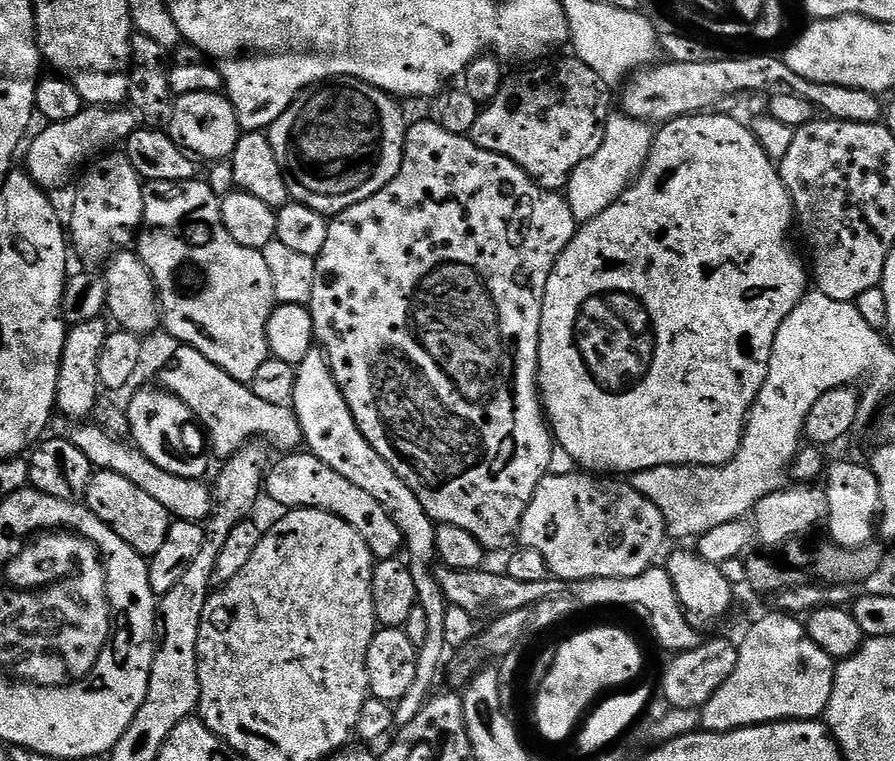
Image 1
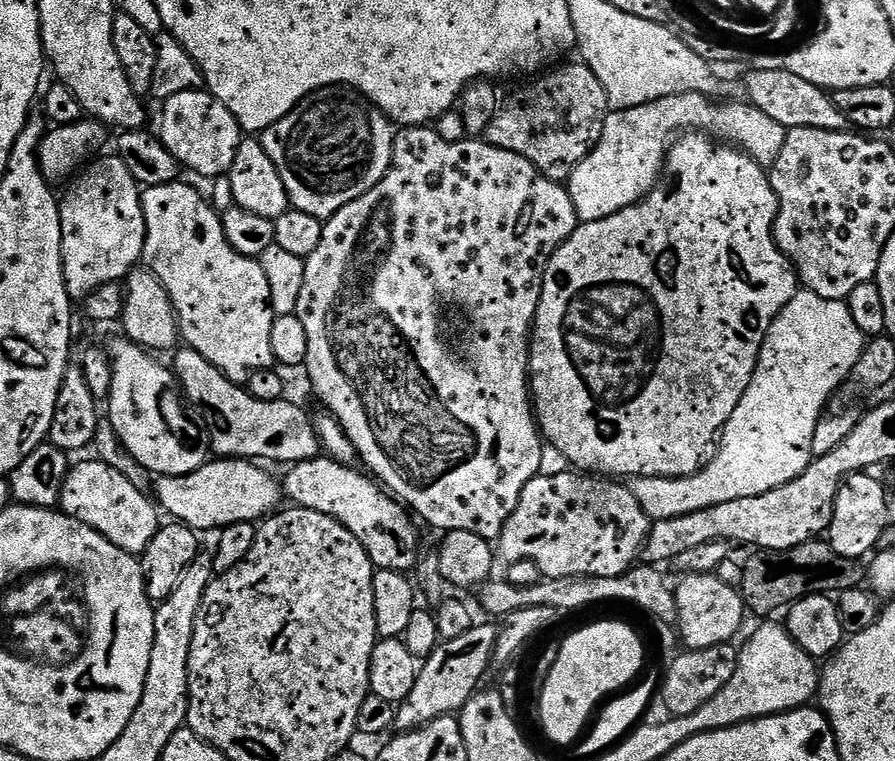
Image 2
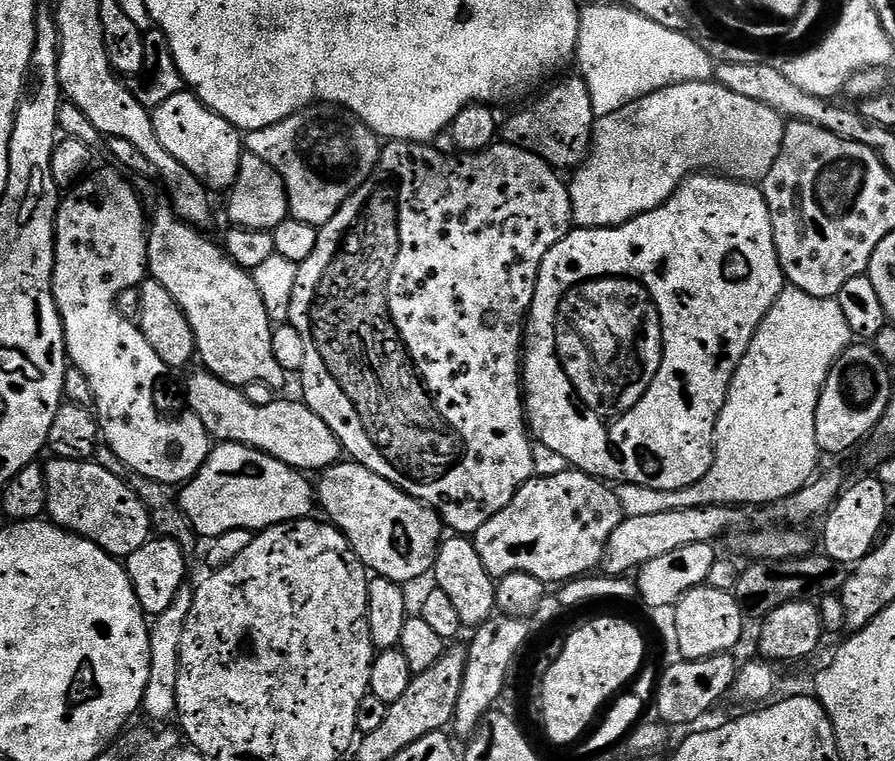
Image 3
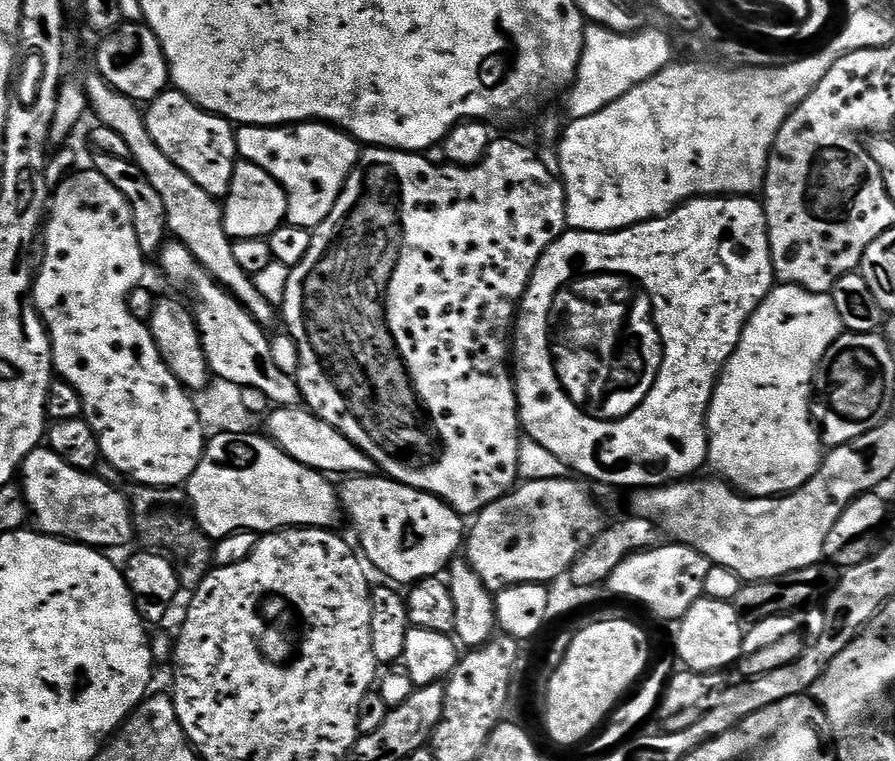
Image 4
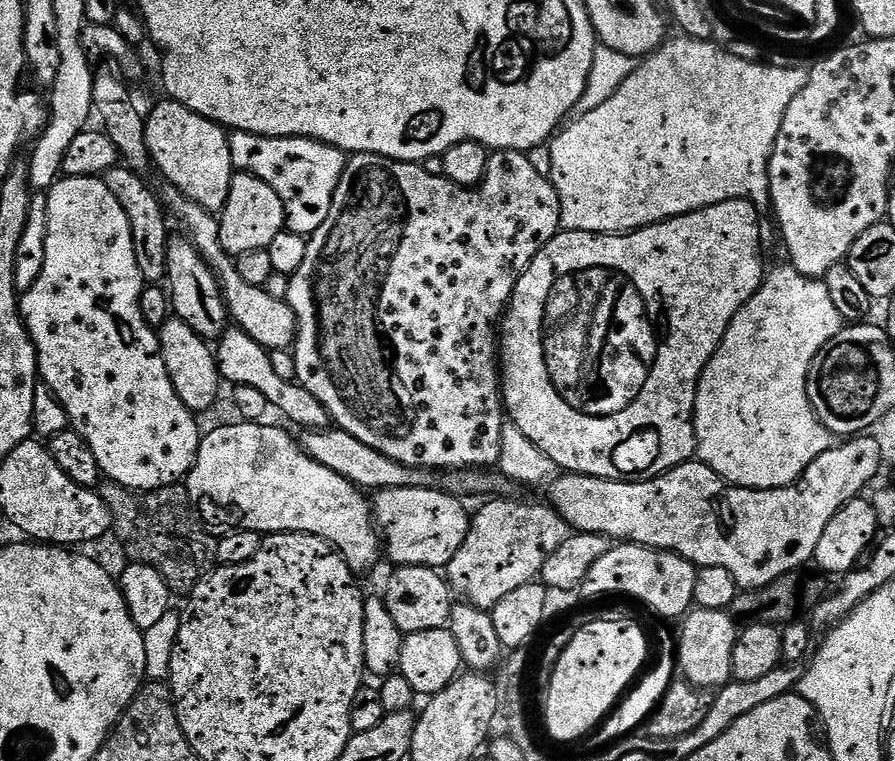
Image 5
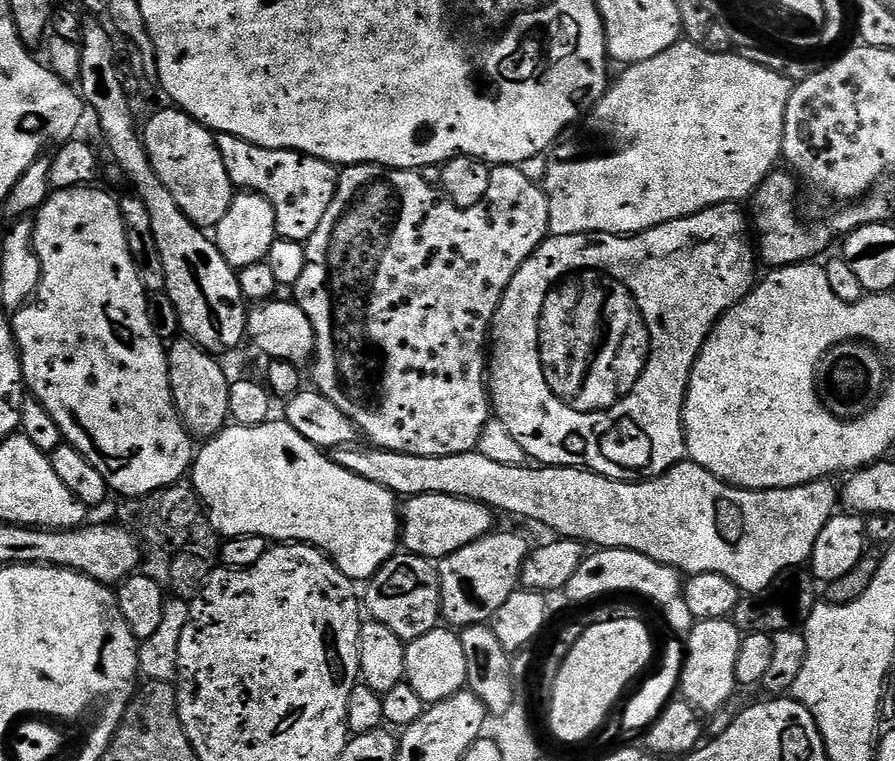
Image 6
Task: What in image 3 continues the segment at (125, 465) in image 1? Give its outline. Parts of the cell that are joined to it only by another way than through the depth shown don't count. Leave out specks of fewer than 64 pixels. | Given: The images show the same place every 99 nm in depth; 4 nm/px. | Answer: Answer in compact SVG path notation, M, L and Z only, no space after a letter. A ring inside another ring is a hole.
M217 443L206 462L179 489L180 508L197 537L211 538L230 530L263 530L313 515L314 484L303 471L245 444Z

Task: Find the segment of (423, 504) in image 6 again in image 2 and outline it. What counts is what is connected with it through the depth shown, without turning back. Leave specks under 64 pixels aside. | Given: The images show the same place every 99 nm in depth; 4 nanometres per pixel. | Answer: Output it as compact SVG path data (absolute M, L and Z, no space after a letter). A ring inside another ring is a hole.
M331 458L304 460L301 464L291 465L285 471L288 473L282 476L283 495L287 499L289 496L295 507L318 510L318 514L326 514L346 526L346 530L362 542L373 569L385 568L403 573L415 569L422 556L420 536L416 533L417 521L410 515L409 509L375 479L354 469Z

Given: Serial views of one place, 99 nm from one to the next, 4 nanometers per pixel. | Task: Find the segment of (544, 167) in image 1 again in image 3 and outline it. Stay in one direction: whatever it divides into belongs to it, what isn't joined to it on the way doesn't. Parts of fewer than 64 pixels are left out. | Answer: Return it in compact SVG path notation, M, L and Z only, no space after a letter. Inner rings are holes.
M581 78L564 80L554 85L545 96L538 97L529 108L514 113L505 124L503 121L502 140L542 158L557 170L572 170L583 161L590 147L596 121L586 82Z

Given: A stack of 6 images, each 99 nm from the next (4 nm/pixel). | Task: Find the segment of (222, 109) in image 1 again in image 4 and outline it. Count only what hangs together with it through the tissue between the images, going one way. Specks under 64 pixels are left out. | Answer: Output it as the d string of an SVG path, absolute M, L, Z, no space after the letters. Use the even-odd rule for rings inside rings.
M167 90L161 93L144 112L146 130L150 130L150 138L158 142L158 150L178 166L178 170L186 170L206 194L223 198L230 190L232 175L236 169L236 128L231 120L223 120L212 112L202 110L191 98L181 92Z

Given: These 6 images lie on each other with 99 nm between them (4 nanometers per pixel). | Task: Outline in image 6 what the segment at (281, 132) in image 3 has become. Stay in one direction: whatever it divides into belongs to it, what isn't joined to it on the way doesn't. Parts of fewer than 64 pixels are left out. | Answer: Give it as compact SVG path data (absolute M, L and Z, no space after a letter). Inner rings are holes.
M225 132L216 136L216 145L233 186L246 192L262 194L268 199L270 206L274 206L277 237L307 242L314 230L318 230L322 218L326 218L330 202L334 202L334 194L340 181L337 165L294 150L270 150L254 146Z

